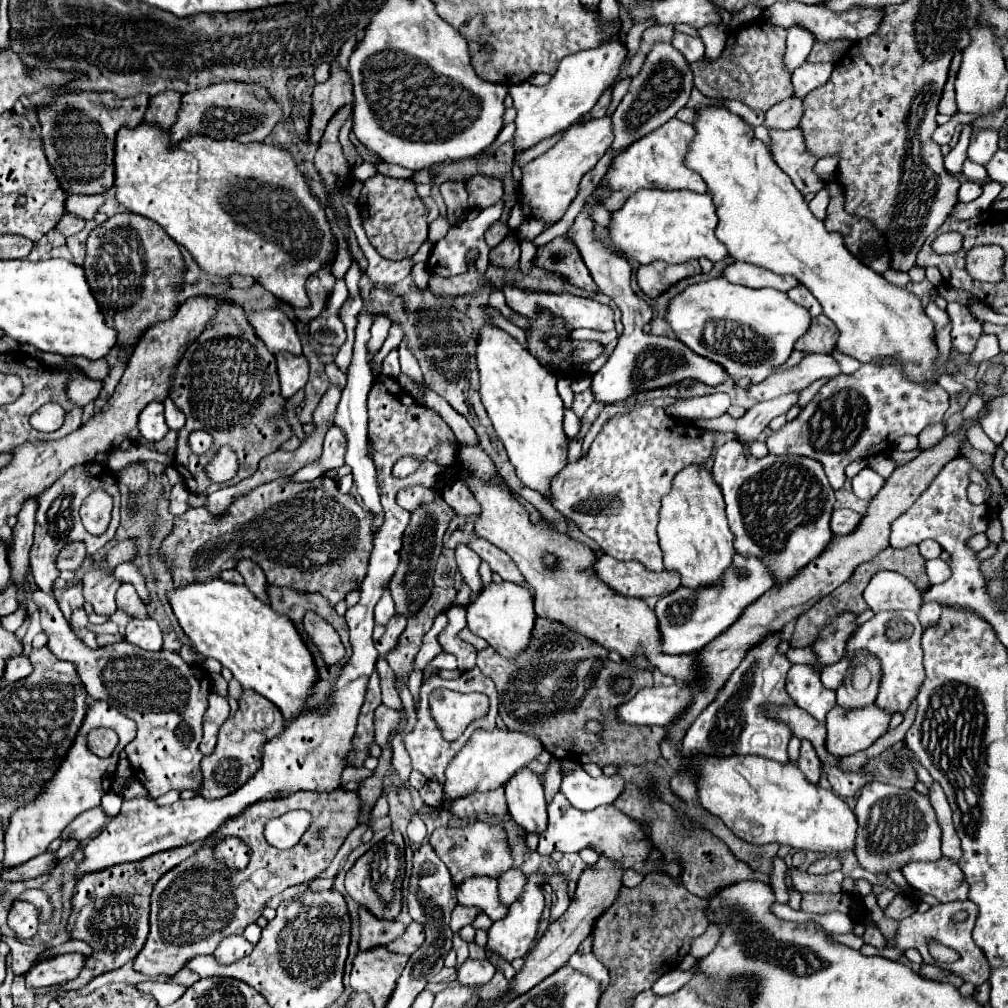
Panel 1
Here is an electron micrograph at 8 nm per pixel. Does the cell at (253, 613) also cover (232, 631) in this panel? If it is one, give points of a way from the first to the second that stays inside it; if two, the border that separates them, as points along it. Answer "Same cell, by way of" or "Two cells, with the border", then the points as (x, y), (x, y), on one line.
Same cell, by way of (241, 624)

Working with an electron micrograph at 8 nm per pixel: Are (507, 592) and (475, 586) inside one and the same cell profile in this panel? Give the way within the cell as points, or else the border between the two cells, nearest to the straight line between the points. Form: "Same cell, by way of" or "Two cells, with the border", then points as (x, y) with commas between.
Two cells, with the border (466, 609), (473, 603), (473, 600), (477, 597), (477, 594), (480, 594), (481, 590), (483, 590), (485, 586)

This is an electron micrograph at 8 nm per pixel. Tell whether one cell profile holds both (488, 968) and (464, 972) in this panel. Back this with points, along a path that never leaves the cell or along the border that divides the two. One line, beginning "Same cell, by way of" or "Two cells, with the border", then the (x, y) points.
Same cell, by way of (481, 974)

